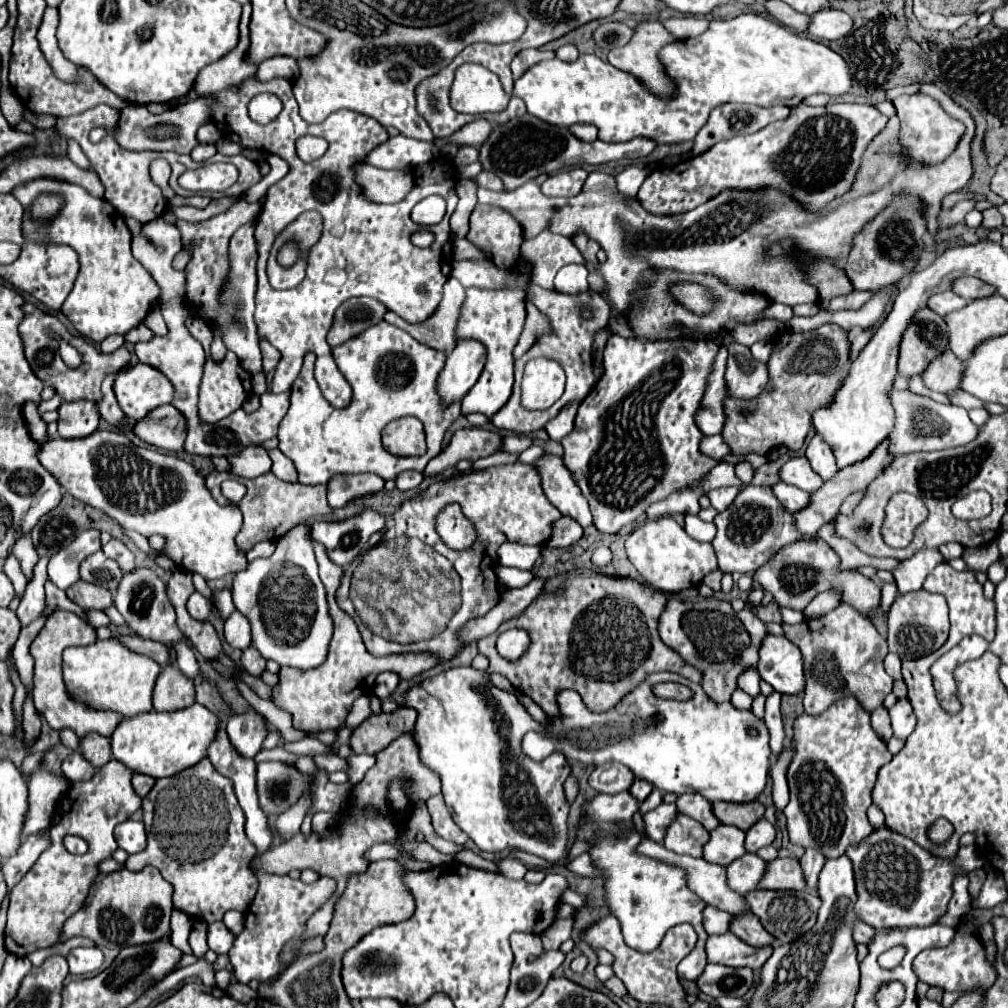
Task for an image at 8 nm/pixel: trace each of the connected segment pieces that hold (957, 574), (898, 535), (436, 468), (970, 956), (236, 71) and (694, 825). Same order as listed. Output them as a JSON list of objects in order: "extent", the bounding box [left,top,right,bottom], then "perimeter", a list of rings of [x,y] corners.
[{"extent":[923,562,994,642],"perimeter":[[[942,562],[927,576],[923,589],[926,592],[942,594],[948,600],[950,608],[950,638],[948,642],[960,642],[966,636],[978,634],[986,642],[994,640],[994,602],[984,596],[983,586],[978,583],[972,570],[956,571],[946,562]]]},{"extent":[882,492,928,548],"perimeter":[[[899,492],[892,496],[886,506],[886,520],[882,536],[886,544],[893,548],[905,548],[913,538],[915,529],[928,516],[928,510],[922,498],[908,492]]]},{"extent":[424,428,502,474],"perimeter":[[[464,428],[464,430],[456,430],[450,446],[440,454],[440,458],[432,458],[424,470],[424,474],[438,474],[444,468],[456,464],[462,458],[470,458],[470,460],[478,460],[478,458],[486,458],[494,452],[502,450],[502,436],[498,432],[486,430],[486,428]]]},{"extent":[913,928,996,992],"perimeter":[[[956,928],[956,934],[954,934],[954,940],[948,946],[922,951],[916,956],[913,964],[918,980],[926,982],[928,986],[936,986],[936,988],[942,988],[942,990],[948,990],[948,992],[968,990],[968,988],[974,988],[974,986],[988,988],[996,980],[994,968],[986,962],[986,952],[984,952],[982,940],[976,934],[970,934],[970,932],[964,934],[958,928]]]},{"extent":[194,2,258,94],"perimeter":[[[246,2],[242,6],[242,20],[240,20],[240,38],[238,48],[230,54],[218,60],[218,64],[210,64],[204,68],[204,72],[198,74],[198,80],[194,84],[196,92],[200,94],[212,94],[216,90],[222,90],[230,84],[238,84],[244,80],[244,76],[254,74],[258,66],[254,62],[248,62],[248,48],[250,46],[250,18],[252,18],[252,4]]]},{"extent":[664,814,708,856],"perimeter":[[[676,814],[664,836],[664,846],[678,854],[702,856],[702,846],[708,840],[708,830],[684,814]]]}]

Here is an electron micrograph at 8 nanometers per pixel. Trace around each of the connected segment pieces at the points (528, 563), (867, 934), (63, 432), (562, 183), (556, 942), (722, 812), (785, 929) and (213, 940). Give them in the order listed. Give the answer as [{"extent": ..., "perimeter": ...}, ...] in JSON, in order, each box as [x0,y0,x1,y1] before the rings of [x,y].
[{"extent":[498,544,540,570],"perimeter":[[[502,544],[498,550],[502,566],[514,566],[520,570],[530,570],[540,556],[540,546],[522,546],[522,544]]]},{"extent":[852,920,874,944],"perimeter":[[[856,920],[854,922],[854,928],[852,928],[852,932],[854,932],[854,940],[856,942],[862,942],[862,944],[866,944],[872,936],[874,936],[874,928],[872,926],[868,926],[868,924],[864,924],[862,920]]]},{"extent":[58,400,98,438],"perimeter":[[[80,400],[80,402],[64,402],[58,410],[58,436],[60,438],[82,438],[90,436],[98,428],[98,408],[96,402]]]},{"extent":[542,168,588,196],"perimeter":[[[582,168],[554,174],[542,184],[542,194],[544,196],[574,196],[580,192],[586,176],[588,176],[588,172]]]},{"extent":[540,920,572,950],"perimeter":[[[566,920],[566,922],[552,922],[552,926],[546,932],[542,932],[540,938],[544,948],[554,950],[554,948],[560,948],[560,944],[566,942],[570,934],[572,934],[572,922]]]},{"extent":[712,802,764,832],"perimeter":[[[714,802],[712,810],[714,810],[714,816],[720,820],[720,824],[730,824],[730,826],[736,826],[744,832],[750,826],[754,826],[764,814],[764,806],[760,802],[756,802],[756,804],[722,804],[722,802]]]},{"extent":[746,890,820,942],"perimeter":[[[752,890],[746,896],[750,910],[760,918],[766,932],[770,932],[778,942],[790,942],[812,930],[816,924],[816,914],[820,908],[820,898],[814,894],[798,894],[788,890]]]},{"extent":[208,922,236,954],"perimeter":[[[222,922],[208,924],[208,946],[216,954],[228,954],[234,946],[234,940],[236,940],[236,936]]]}]

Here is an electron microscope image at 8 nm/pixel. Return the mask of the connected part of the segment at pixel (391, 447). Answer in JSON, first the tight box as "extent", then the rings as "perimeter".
{"extent":[382,418,424,456],"perimeter":[[[398,418],[382,432],[382,444],[388,452],[400,456],[424,454],[424,430],[416,418]]]}

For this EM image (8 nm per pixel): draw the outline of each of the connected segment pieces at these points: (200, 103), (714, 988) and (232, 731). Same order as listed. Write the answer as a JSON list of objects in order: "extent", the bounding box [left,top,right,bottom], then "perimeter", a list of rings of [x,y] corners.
[{"extent":[116,100,212,154],"perimeter":[[[194,100],[194,102],[184,102],[178,104],[164,114],[150,114],[146,106],[126,106],[120,112],[120,122],[118,122],[118,132],[116,140],[128,150],[172,150],[178,154],[190,154],[192,148],[196,148],[200,142],[196,140],[196,130],[208,122],[208,108],[212,100]]]},{"extent":[696,964,752,998],"perimeter":[[[708,964],[696,980],[698,990],[712,998],[744,996],[752,988],[752,982],[750,968],[728,968],[722,964]]]},{"extent":[226,706,268,758],"perimeter":[[[248,706],[244,714],[234,714],[228,720],[226,732],[230,742],[242,756],[254,758],[268,736],[268,726],[266,718],[260,712],[256,712],[252,706]]]}]

